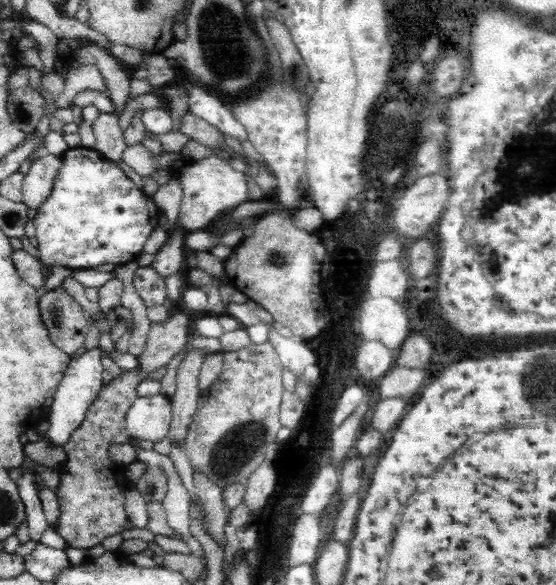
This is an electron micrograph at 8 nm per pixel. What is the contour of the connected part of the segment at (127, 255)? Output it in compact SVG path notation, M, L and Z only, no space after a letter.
M78 146L65 151L61 158L61 166L53 183L51 194L37 209L33 219L38 240L38 251L44 270L53 266L62 266L69 270L93 269L99 265L110 263L120 266L136 261L143 253L143 247L151 233L159 225L159 209L154 200L145 194L124 173L121 164L103 156L95 148Z

